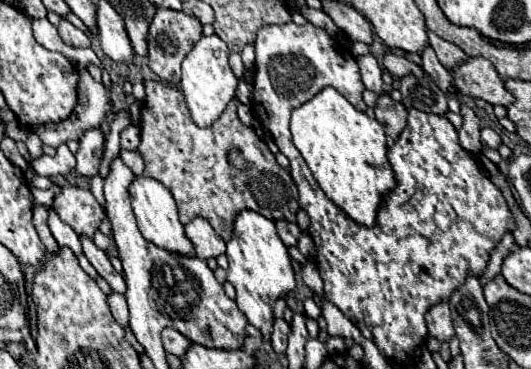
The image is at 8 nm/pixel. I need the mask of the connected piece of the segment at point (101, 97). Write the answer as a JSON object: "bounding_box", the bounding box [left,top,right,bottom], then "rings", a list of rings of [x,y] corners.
{"bounding_box":[33,69,113,147],"rings":[[[79,69],[79,103],[73,115],[57,125],[33,127],[33,133],[37,133],[45,145],[57,147],[69,139],[81,139],[87,129],[99,127],[109,113],[113,113],[109,89],[97,83],[87,69]]]}

